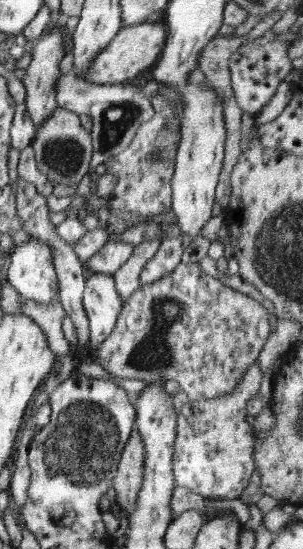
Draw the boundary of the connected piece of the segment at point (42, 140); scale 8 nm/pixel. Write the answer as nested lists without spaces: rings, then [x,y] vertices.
[[[57,106],[53,114],[39,126],[33,141],[34,157],[39,170],[53,184],[77,186],[88,177],[89,162],[91,162],[93,147],[90,133],[81,125],[79,115],[71,110]]]

